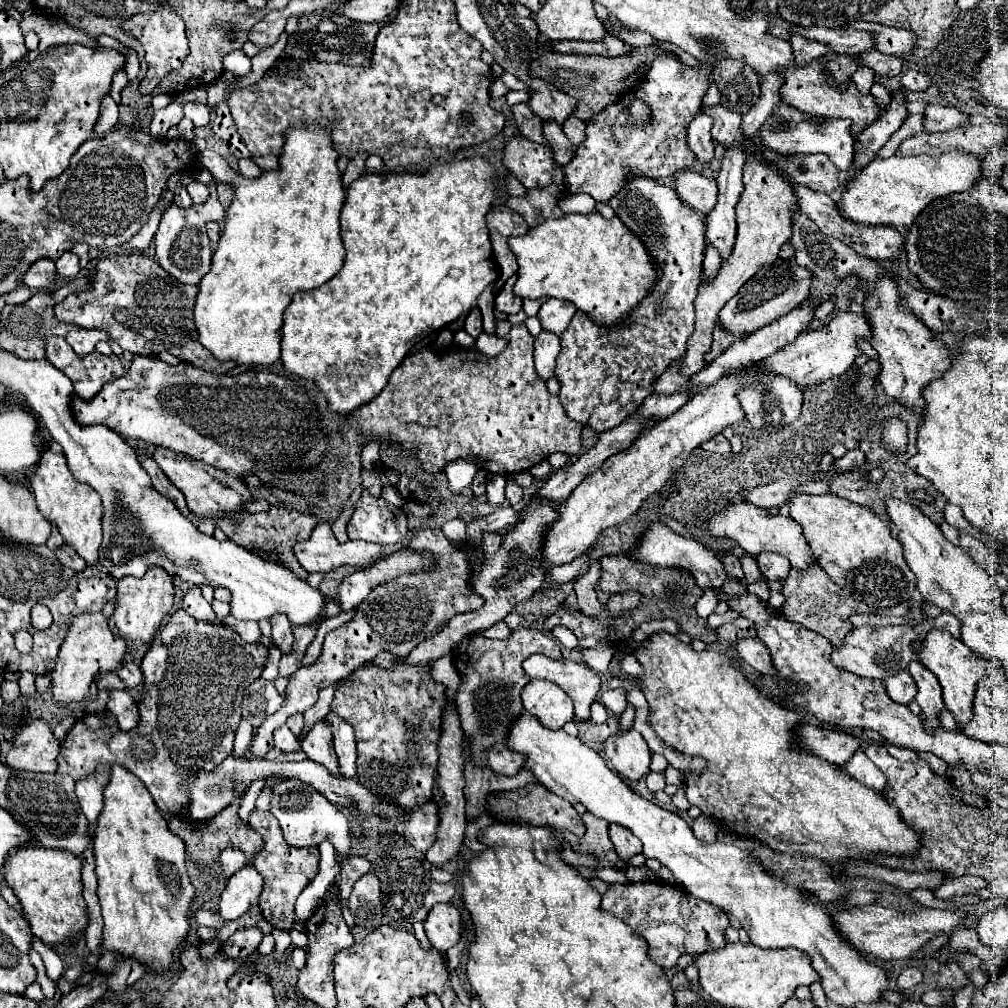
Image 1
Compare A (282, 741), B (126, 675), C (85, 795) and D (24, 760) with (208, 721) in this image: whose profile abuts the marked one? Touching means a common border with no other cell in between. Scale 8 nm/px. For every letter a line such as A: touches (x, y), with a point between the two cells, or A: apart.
A: apart
B: touches (142, 674)
C: touches (93, 773)
D: touches (56, 758)

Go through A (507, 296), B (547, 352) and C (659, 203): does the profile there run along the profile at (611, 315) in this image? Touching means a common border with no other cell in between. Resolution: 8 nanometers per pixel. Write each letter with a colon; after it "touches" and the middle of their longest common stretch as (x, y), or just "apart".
A: touches (514, 291)
B: apart
C: touches (644, 297)

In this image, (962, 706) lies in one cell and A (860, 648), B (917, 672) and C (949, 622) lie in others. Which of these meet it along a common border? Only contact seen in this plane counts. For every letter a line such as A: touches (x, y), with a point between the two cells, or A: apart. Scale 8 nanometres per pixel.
A: touches (916, 645)
B: touches (935, 677)
C: touches (947, 632)

